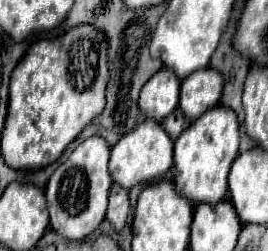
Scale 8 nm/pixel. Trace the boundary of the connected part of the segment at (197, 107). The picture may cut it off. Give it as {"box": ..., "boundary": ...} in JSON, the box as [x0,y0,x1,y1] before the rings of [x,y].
{"box":[179,67,223,121],"boundary":[[[207,67],[197,73],[191,73],[181,83],[179,109],[185,113],[187,119],[195,121],[207,109],[211,109],[219,103],[221,91],[223,91],[223,77],[219,71]]]}

